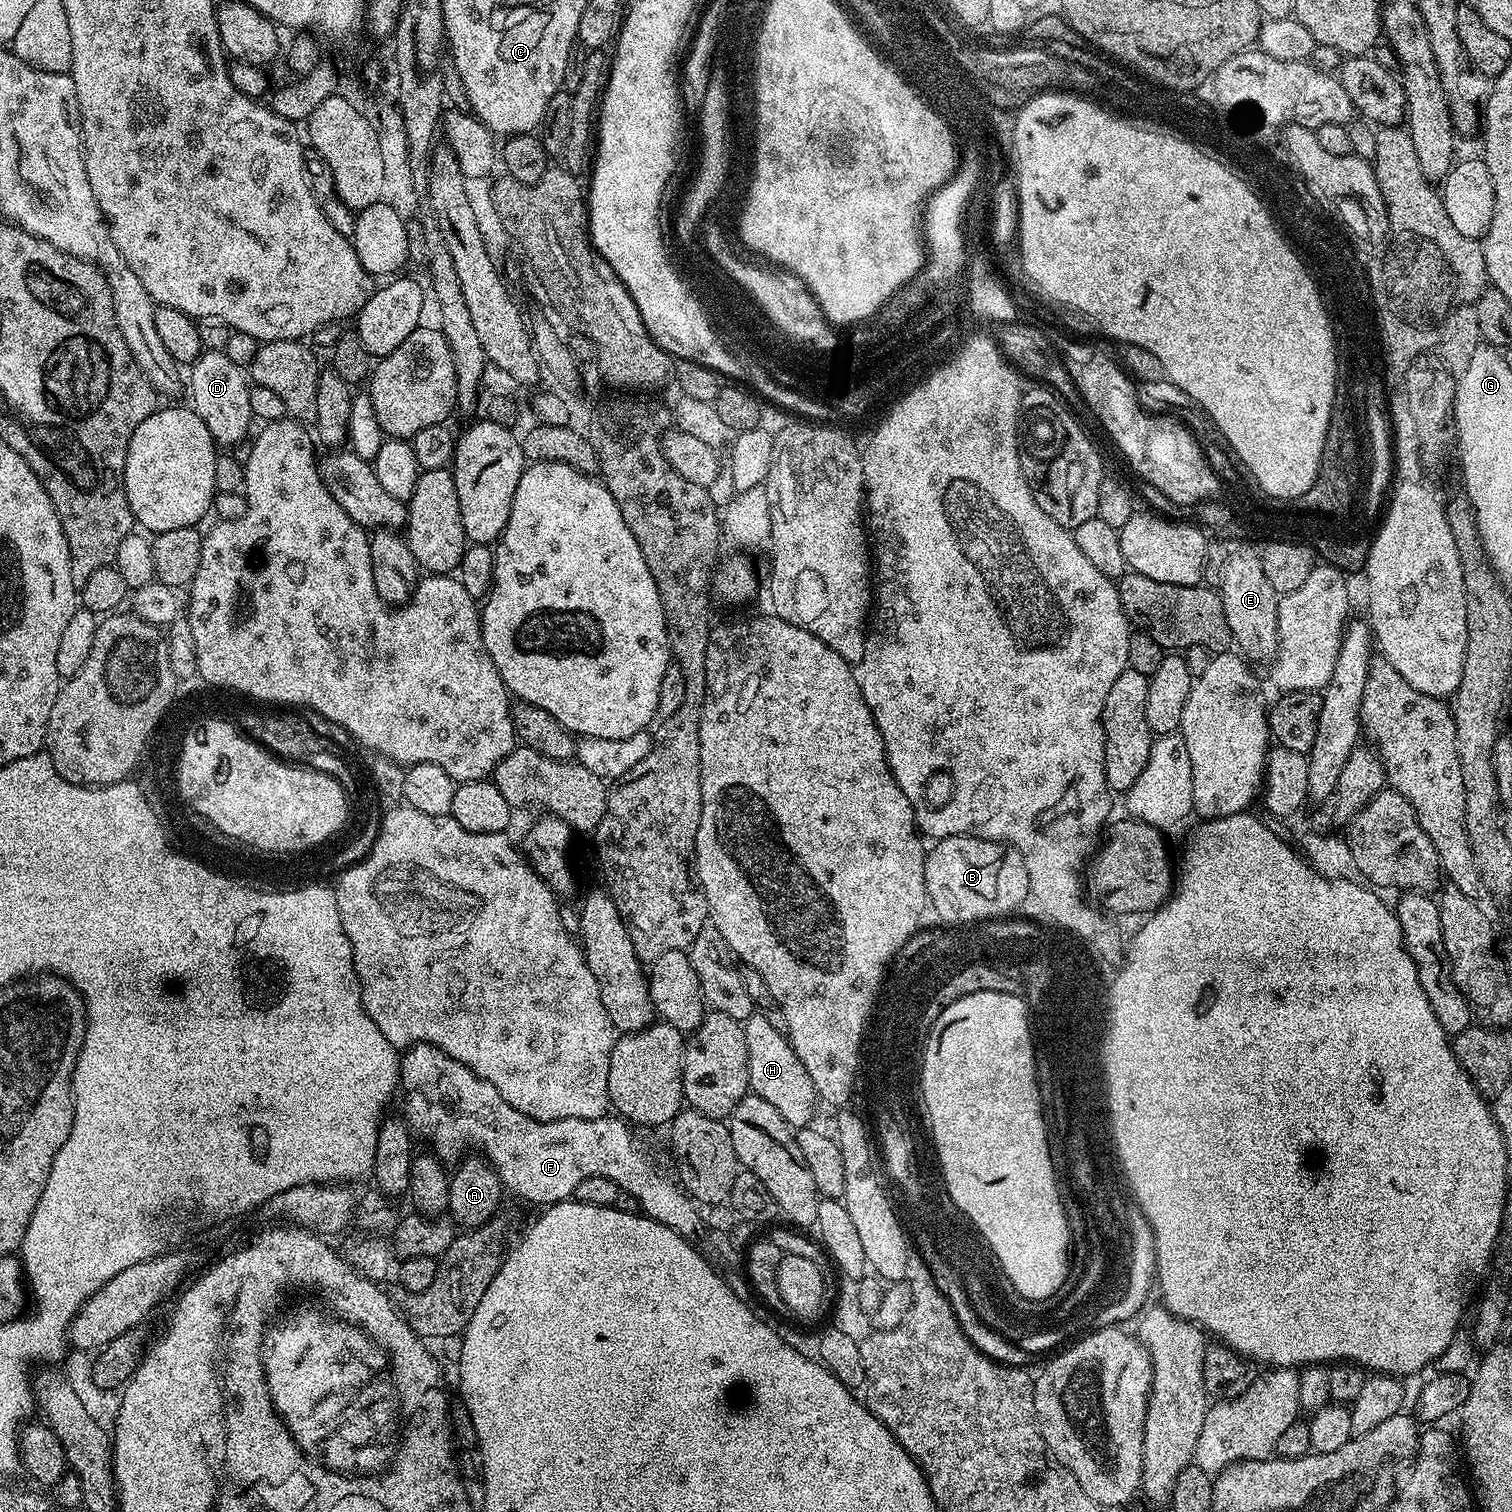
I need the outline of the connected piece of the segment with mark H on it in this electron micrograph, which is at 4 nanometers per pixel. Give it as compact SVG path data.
M753 1014L748 1020L743 1021L743 1025L748 1047L749 1089L755 1095L766 1098L766 1102L770 1102L770 1106L774 1106L793 1129L811 1125L818 1097L814 1090L814 1082L810 1082L810 1074L806 1074L806 1066L802 1066L787 1035L770 1026L766 1017L759 1014Z

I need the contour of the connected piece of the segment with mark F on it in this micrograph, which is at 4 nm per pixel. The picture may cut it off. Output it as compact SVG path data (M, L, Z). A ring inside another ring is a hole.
M413 1044L401 1055L398 1088L402 1096L404 1092L404 1120L417 1137L420 1135L422 1139L432 1143L431 1151L441 1161L456 1162L469 1150L479 1150L498 1174L505 1193L513 1192L532 1204L540 1204L539 1206L551 1206L569 1199L580 1183L597 1176L616 1184L619 1191L633 1195L640 1203L643 1215L682 1237L692 1238L700 1224L702 1228L702 1212L696 1201L671 1175L668 1177L666 1173L660 1172L659 1166L652 1161L651 1154L644 1149L643 1142L631 1132L633 1129L615 1115L535 1120L522 1114L522 1110L514 1110L514 1106L510 1106L510 1102L506 1102L506 1098L502 1098L502 1094L494 1090L490 1081L478 1078L474 1070L450 1058L450 1054L446 1054L441 1048L435 1048L433 1044Z

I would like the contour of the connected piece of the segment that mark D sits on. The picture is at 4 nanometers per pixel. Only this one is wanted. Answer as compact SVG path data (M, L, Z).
M206 350L189 367L188 372L192 400L190 407L198 414L198 418L202 418L202 422L206 422L206 430L210 430L217 445L240 444L244 439L247 441L248 427L254 424L254 417L250 410L251 385L245 369L240 364L231 362L224 351Z

